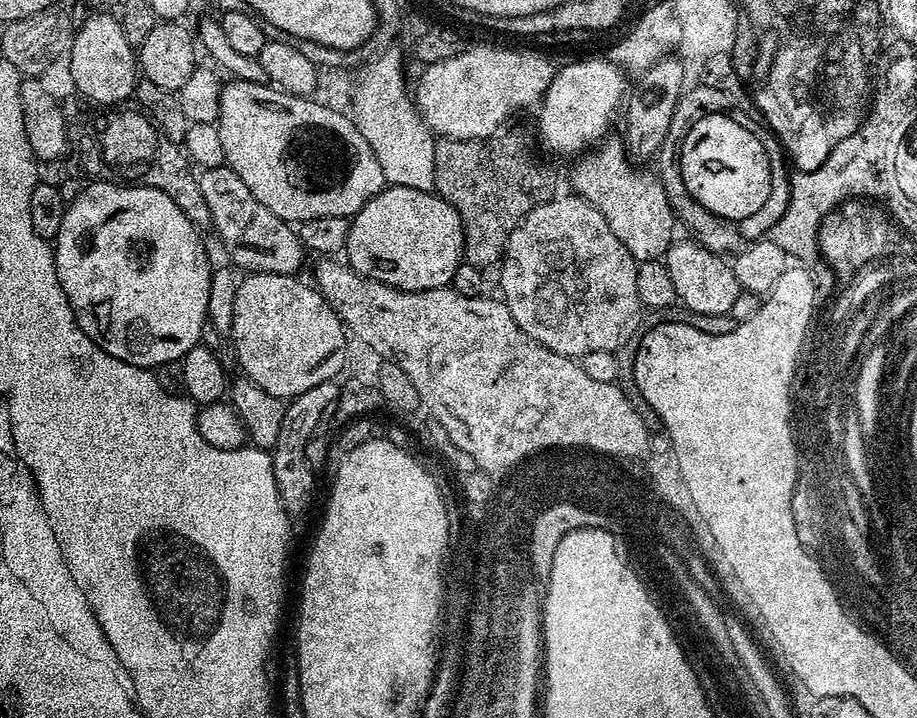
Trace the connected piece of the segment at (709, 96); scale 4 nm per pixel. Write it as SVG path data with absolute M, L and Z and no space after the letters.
M700 82L700 84L691 88L692 85L681 92L680 101L674 106L674 118L670 118L670 130L666 130L666 138L662 142L658 153L658 161L660 160L658 179L666 190L666 198L670 202L672 213L683 227L684 224L688 227L689 233L687 232L687 235L708 251L732 254L742 244L739 227L734 226L733 221L724 220L721 216L716 216L710 210L706 210L706 206L702 206L702 202L695 200L690 194L690 190L686 190L686 182L682 178L682 170L680 169L680 144L686 138L688 131L694 126L694 122L698 122L698 118L702 118L710 112L727 113L731 109L728 107L732 104L733 93L726 89L715 89L707 82Z

